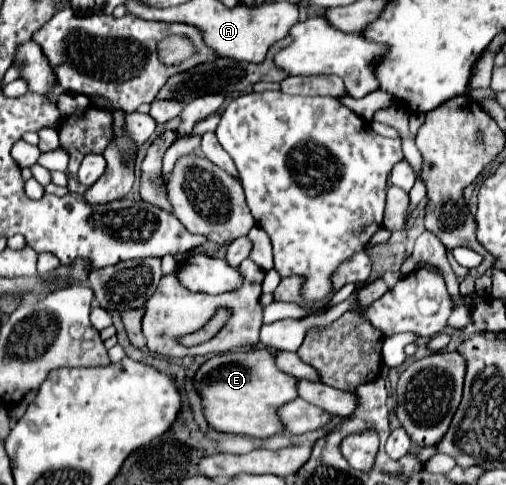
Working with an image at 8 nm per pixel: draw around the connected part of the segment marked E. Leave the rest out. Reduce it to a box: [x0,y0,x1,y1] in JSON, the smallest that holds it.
[193,349,297,439]

